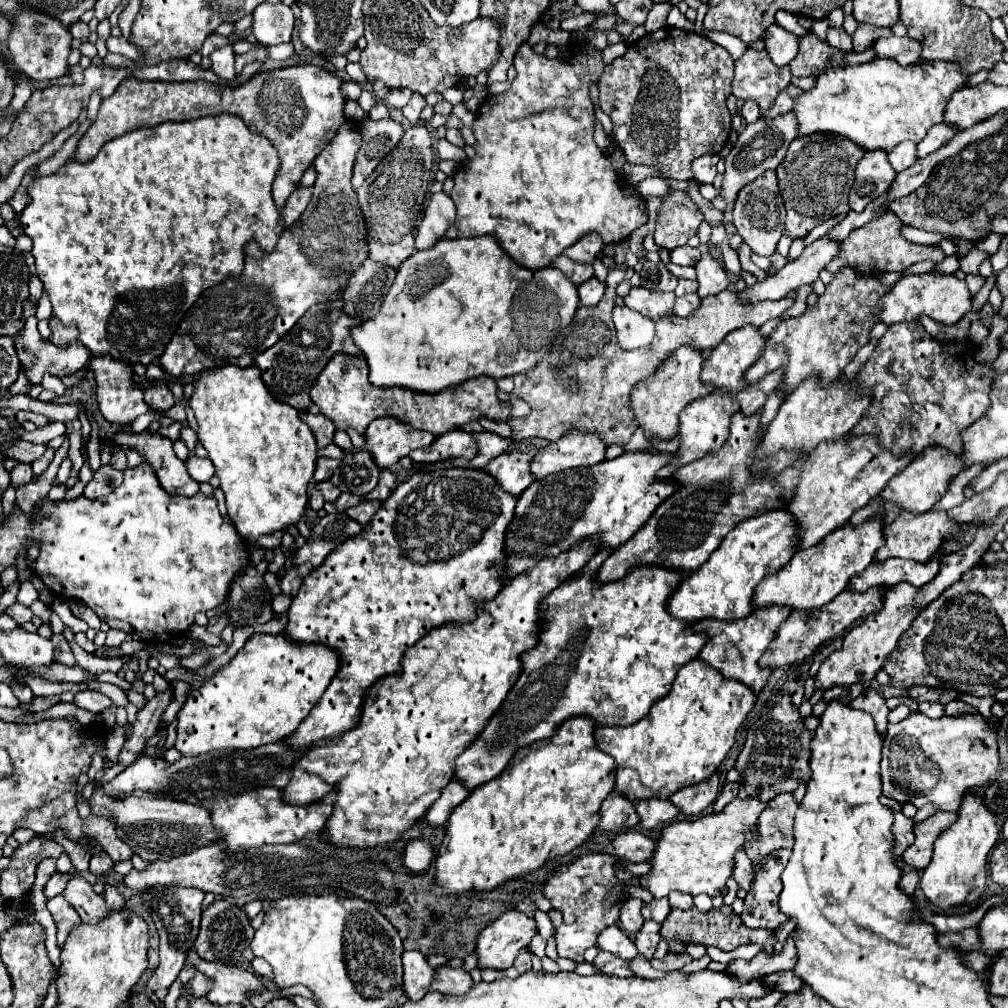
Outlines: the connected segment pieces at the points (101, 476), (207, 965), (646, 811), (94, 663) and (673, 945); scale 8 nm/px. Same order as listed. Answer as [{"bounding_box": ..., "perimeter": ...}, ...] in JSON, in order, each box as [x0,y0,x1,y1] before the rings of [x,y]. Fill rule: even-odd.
[{"bounding_box":[83,464,123,500],"perimeter":[[[107,464],[107,466],[101,466],[101,468],[93,474],[91,482],[85,486],[83,496],[89,498],[89,500],[99,500],[99,498],[111,494],[111,492],[121,484],[121,480],[123,480],[123,472],[111,468],[109,464]]]},{"bounding_box":[183,948,263,1004],"perimeter":[[[193,948],[187,952],[183,968],[193,968],[213,980],[211,990],[205,994],[207,1000],[213,1004],[243,1004],[247,990],[263,992],[263,984],[251,972],[219,962],[205,962]]]},{"bounding_box":[637,800,679,830],"perimeter":[[[639,800],[637,812],[641,816],[641,824],[651,830],[659,824],[675,820],[679,814],[679,808],[671,800]]]},{"bounding_box":[69,642,134,674],"perimeter":[[[69,642],[71,650],[73,650],[73,656],[77,658],[77,664],[93,674],[103,674],[103,672],[119,672],[125,664],[129,664],[134,660],[134,654],[125,656],[124,658],[99,658],[99,656],[93,656],[93,654],[87,654],[85,650],[81,650],[75,642]]]},{"bounding_box":[661,906,775,952],"perimeter":[[[695,906],[689,910],[673,908],[661,926],[661,936],[667,940],[669,952],[685,952],[689,942],[699,942],[703,946],[717,946],[719,950],[725,950],[725,952],[735,950],[737,946],[749,944],[749,942],[761,942],[761,940],[763,940],[763,944],[775,942],[775,938],[767,930],[749,930],[741,922],[741,918],[735,914],[725,914],[721,910],[699,912]]]}]

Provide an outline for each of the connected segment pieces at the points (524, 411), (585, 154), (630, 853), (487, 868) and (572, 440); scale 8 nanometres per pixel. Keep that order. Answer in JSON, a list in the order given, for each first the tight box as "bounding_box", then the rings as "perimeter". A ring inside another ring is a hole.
[{"bounding_box":[499,394,529,418],"perimeter":[[[499,394],[499,396],[501,396],[505,402],[511,404],[511,416],[513,416],[513,418],[523,418],[523,416],[529,414],[529,404],[527,404],[525,400],[521,400],[521,398],[513,396],[513,394]]]},{"bounding_box":[451,42,647,270],"perimeter":[[[579,42],[573,46],[573,54],[569,60],[547,60],[545,56],[535,56],[533,48],[529,44],[521,44],[517,54],[515,54],[515,60],[513,60],[515,68],[517,68],[517,78],[513,80],[511,88],[503,94],[497,94],[497,96],[489,96],[479,112],[477,112],[477,118],[475,118],[475,124],[473,124],[473,134],[475,134],[475,158],[467,160],[465,164],[461,164],[461,168],[457,170],[457,174],[453,174],[453,180],[455,180],[455,186],[451,190],[451,198],[457,206],[457,220],[455,220],[455,226],[459,230],[459,238],[467,238],[467,236],[485,236],[485,234],[493,234],[501,248],[521,266],[525,268],[531,268],[531,270],[537,270],[537,268],[545,268],[551,264],[551,260],[559,254],[563,254],[565,248],[573,246],[581,236],[585,236],[587,232],[597,232],[601,234],[603,242],[605,244],[615,244],[615,242],[623,242],[633,230],[637,230],[639,226],[643,226],[647,222],[647,210],[645,210],[645,200],[637,194],[629,194],[623,184],[619,184],[621,176],[619,172],[615,172],[615,168],[611,166],[611,160],[609,156],[605,156],[605,152],[601,152],[593,140],[593,132],[595,132],[595,106],[589,98],[589,86],[601,78],[601,72],[605,68],[603,60],[601,60],[601,52],[595,50],[593,46],[589,46],[587,42]]]},{"bounding_box":[613,832,655,862],"perimeter":[[[621,832],[621,836],[615,836],[613,840],[615,852],[619,858],[629,862],[645,862],[653,856],[655,842],[641,832]]]},{"bounding_box":[435,716,617,894],"perimeter":[[[585,716],[565,720],[551,738],[531,746],[521,760],[507,764],[505,772],[489,780],[489,784],[475,788],[469,798],[453,810],[447,822],[447,836],[435,860],[435,880],[441,888],[445,888],[445,892],[461,894],[497,888],[511,878],[537,870],[547,862],[547,858],[571,852],[593,834],[595,826],[599,824],[597,812],[605,796],[613,790],[613,776],[617,772],[613,758],[597,748],[593,730],[593,720]]]},{"bounding_box":[531,430,607,478],"perimeter":[[[569,430],[557,442],[549,442],[535,454],[531,462],[531,474],[535,478],[543,478],[569,468],[591,466],[605,460],[605,450],[607,444],[601,436],[597,436],[597,432]]]}]

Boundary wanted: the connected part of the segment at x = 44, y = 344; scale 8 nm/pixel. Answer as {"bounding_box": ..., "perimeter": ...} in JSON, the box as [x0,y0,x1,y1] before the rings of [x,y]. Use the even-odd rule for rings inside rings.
{"bounding_box":[15,316,91,386],"perimeter":[[[35,316],[25,320],[23,330],[15,336],[15,348],[17,348],[21,370],[25,370],[25,374],[31,378],[31,386],[39,386],[43,376],[45,376],[45,372],[51,374],[51,376],[59,376],[59,378],[71,376],[77,370],[85,368],[87,360],[91,358],[89,348],[85,348],[79,340],[73,340],[73,344],[67,344],[67,348],[57,348],[53,342],[41,340],[41,336],[37,332],[37,318]]]}

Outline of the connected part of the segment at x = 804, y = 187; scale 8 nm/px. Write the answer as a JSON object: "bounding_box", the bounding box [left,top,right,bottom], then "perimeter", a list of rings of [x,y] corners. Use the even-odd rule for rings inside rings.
{"bounding_box":[777,136,865,238],"perimeter":[[[799,136],[789,144],[785,162],[777,166],[779,192],[783,196],[786,210],[784,235],[789,238],[805,238],[815,224],[849,212],[849,190],[855,178],[855,166],[863,158],[865,150],[843,136]]]}

